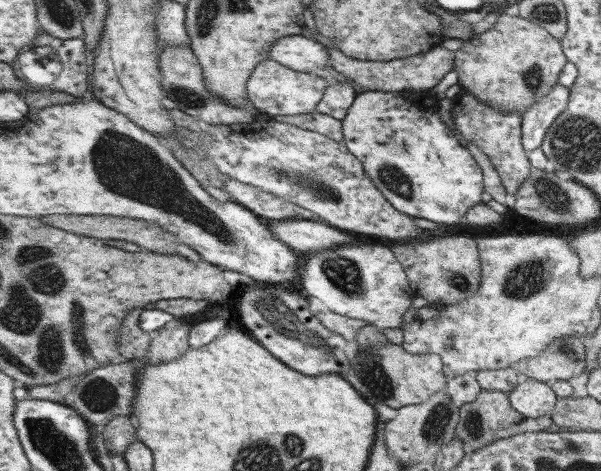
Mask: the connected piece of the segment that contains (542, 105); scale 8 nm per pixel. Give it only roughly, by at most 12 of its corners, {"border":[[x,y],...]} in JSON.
{"border":[[566,89],[548,95],[522,113],[522,147],[538,149],[546,129],[566,109]]}

